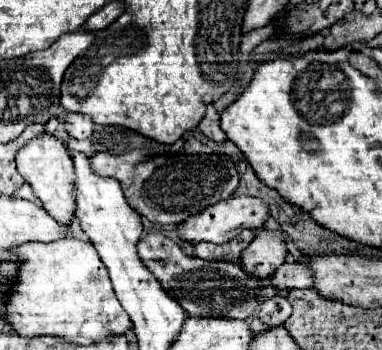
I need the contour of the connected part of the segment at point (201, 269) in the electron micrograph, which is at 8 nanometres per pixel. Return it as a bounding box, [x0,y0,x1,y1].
[137,233,257,319]

